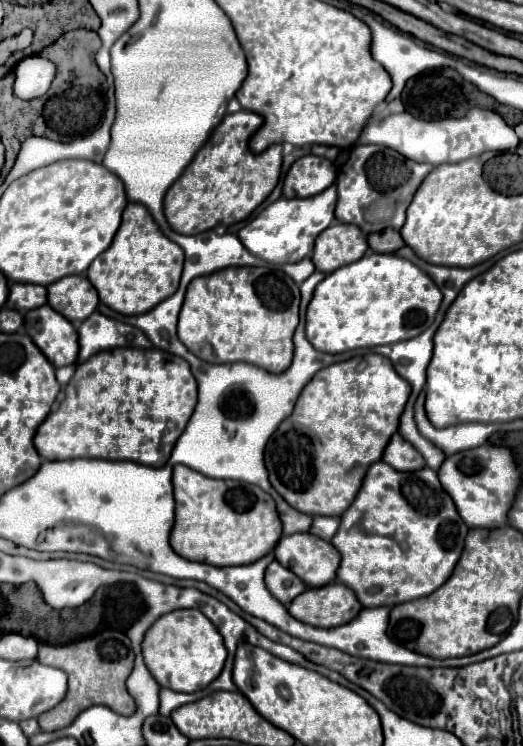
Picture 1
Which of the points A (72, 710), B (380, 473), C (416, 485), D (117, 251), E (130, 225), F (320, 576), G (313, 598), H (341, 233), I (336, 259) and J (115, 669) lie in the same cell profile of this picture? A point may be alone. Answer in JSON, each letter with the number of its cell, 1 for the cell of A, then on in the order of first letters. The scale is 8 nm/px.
{"A":1,"B":2,"C":2,"D":3,"E":3,"F":4,"G":5,"H":6,"I":6,"J":1}

